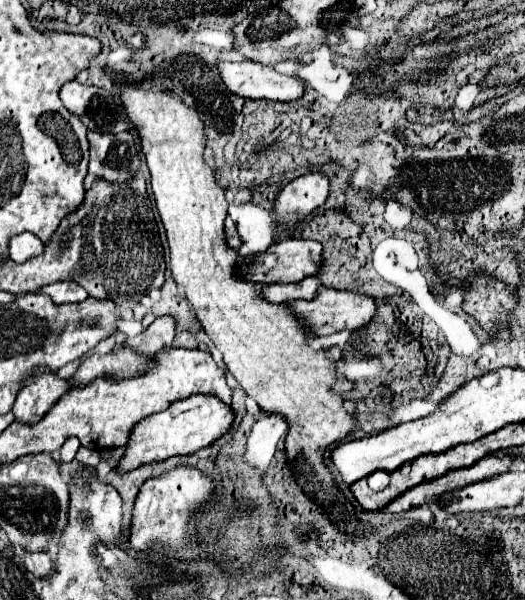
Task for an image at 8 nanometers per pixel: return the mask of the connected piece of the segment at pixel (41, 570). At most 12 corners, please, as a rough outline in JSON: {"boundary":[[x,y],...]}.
{"boundary":[[24,553],[26,569],[44,579],[52,575],[48,553]]}

